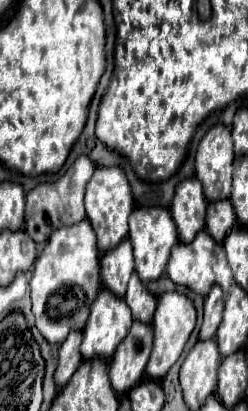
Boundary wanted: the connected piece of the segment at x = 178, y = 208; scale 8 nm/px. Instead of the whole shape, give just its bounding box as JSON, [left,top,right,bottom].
[171,178,207,244]

